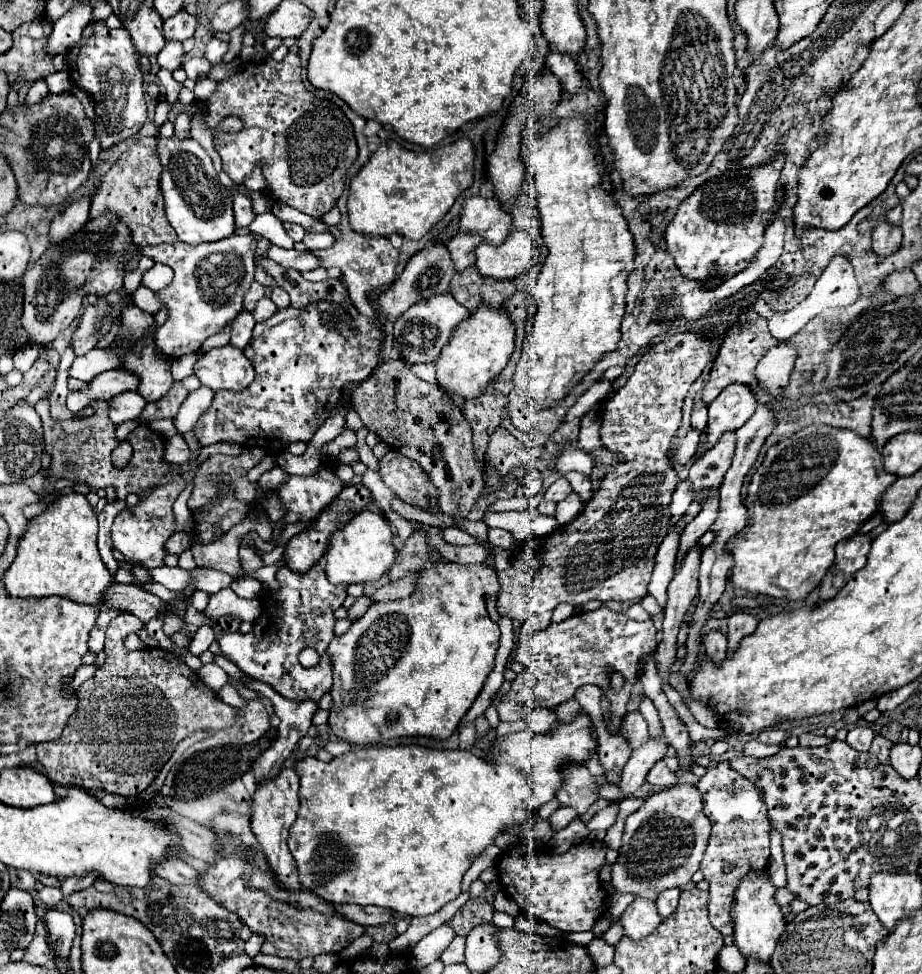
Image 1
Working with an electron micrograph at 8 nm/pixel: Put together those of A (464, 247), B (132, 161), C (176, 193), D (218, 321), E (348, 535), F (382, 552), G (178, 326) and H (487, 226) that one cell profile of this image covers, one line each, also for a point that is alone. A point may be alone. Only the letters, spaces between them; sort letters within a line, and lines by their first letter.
A
B
C
D G
E F
H

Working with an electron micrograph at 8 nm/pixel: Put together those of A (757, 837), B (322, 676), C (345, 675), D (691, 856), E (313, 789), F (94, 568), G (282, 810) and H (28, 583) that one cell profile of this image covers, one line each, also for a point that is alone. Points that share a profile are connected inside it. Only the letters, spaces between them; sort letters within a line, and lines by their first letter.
A
B
C
D
E
F H
G

